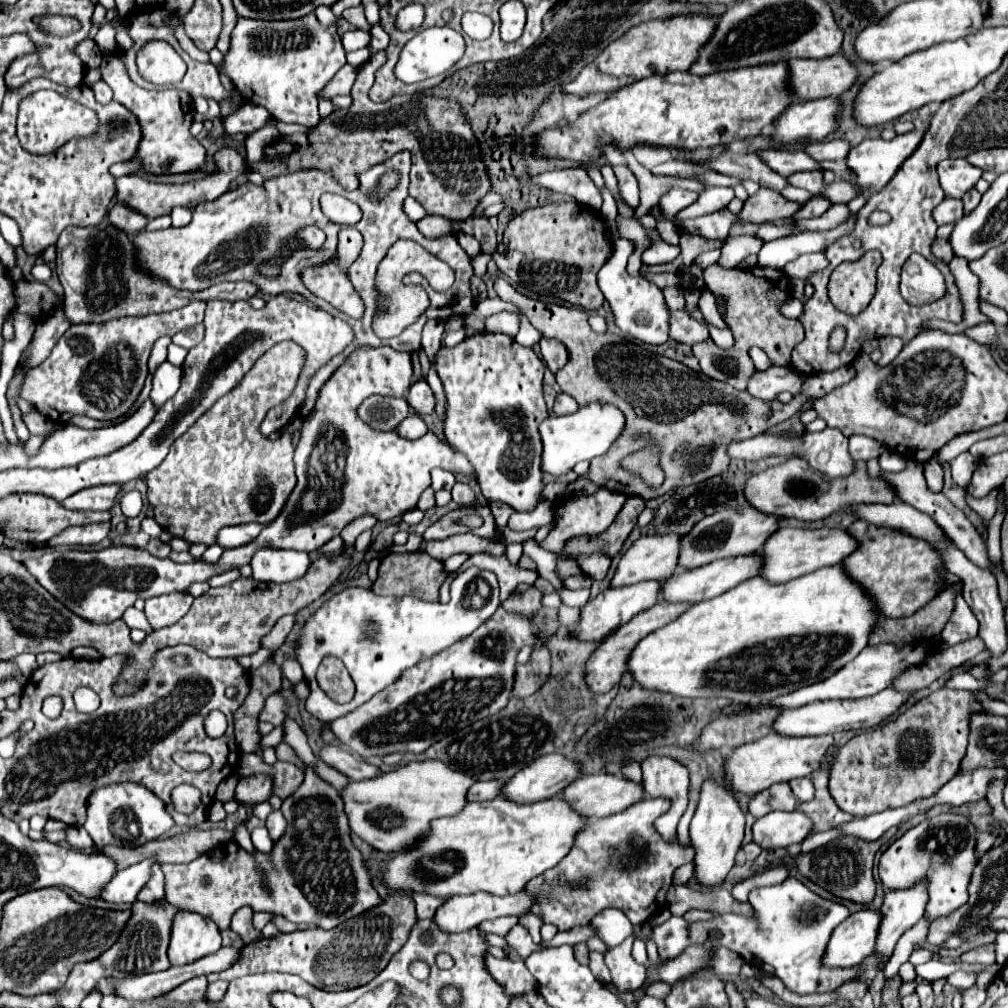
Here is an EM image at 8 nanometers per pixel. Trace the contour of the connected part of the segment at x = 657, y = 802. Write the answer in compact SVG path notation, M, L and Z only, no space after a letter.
M664 797L644 799L624 809L620 815L590 823L586 831L576 837L570 855L552 867L552 871L546 871L528 883L526 891L532 891L532 887L540 887L540 891L544 891L544 887L564 883L564 879L576 879L576 875L596 875L592 891L580 891L580 895L568 895L568 899L554 899L552 903L538 903L532 907L532 913L542 915L546 923L554 923L560 931L570 931L572 927L590 923L594 915L608 907L620 909L632 923L644 923L658 909L664 909L674 871L694 859L692 843L680 845L678 837L666 841L654 829L654 821L668 811L668 805L670 801Z

